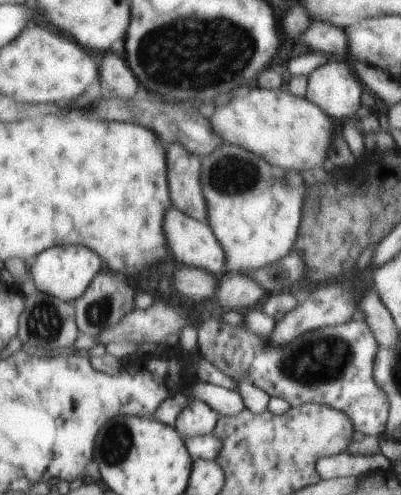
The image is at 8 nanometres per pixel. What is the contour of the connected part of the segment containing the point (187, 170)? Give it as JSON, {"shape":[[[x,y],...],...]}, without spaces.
{"shape":[[[178,142],[167,144],[171,152],[171,206],[199,222],[207,222],[205,199],[199,182],[199,160]]]}

